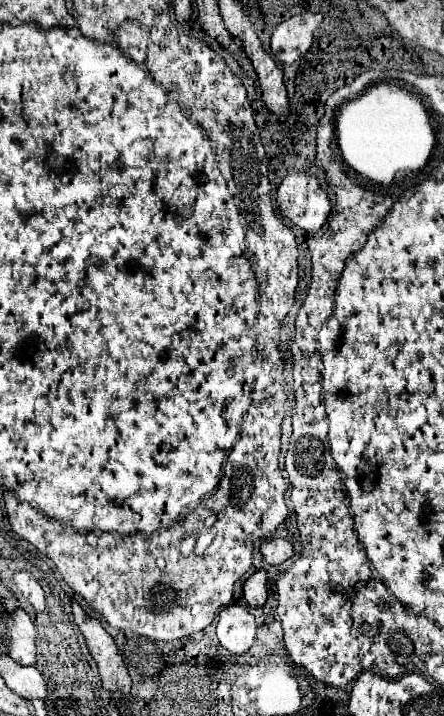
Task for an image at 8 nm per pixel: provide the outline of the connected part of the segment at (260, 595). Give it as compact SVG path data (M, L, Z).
M256 570L246 582L244 582L244 598L250 606L262 606L268 598L268 588L266 588L266 582L268 582L268 574L266 570Z

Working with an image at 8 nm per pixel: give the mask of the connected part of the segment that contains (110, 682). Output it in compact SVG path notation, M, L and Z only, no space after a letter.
M72 600L72 614L76 624L80 626L80 632L84 634L84 640L88 644L90 654L94 656L100 672L100 680L106 690L114 692L120 690L122 694L130 692L130 674L126 670L126 664L116 648L114 638L102 628L100 620L90 620L88 612Z

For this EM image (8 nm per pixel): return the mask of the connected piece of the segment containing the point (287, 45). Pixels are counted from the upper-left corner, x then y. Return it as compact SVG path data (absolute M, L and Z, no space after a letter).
M298 14L292 20L282 22L274 34L272 34L272 54L282 62L282 64L294 64L300 60L308 48L312 46L312 36L314 30L320 26L318 14Z

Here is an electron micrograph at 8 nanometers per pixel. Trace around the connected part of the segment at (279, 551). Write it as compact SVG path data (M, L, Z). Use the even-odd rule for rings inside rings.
M264 538L260 544L260 552L266 564L282 564L294 554L294 548L284 538Z

